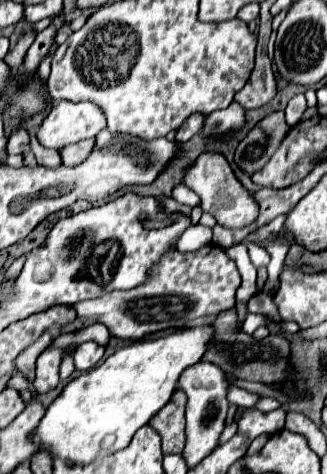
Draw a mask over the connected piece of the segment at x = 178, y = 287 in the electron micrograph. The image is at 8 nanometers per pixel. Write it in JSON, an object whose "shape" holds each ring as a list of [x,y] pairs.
{"shape":[[[207,244],[207,246],[203,246],[195,252],[187,252],[187,254],[167,252],[149,270],[149,278],[141,286],[131,288],[129,292],[121,292],[121,290],[119,292],[107,292],[105,296],[73,304],[73,310],[75,310],[77,316],[61,332],[67,334],[67,332],[75,332],[79,328],[91,326],[95,322],[101,322],[109,328],[109,334],[115,336],[115,338],[139,340],[147,334],[155,334],[155,332],[161,332],[161,330],[167,330],[167,328],[179,328],[179,326],[185,326],[187,322],[193,322],[197,318],[213,316],[213,314],[219,314],[219,312],[225,312],[225,310],[233,308],[235,306],[235,292],[237,292],[239,284],[241,284],[241,276],[237,272],[235,262],[227,256],[227,252],[223,248],[217,248],[215,244]]]}

